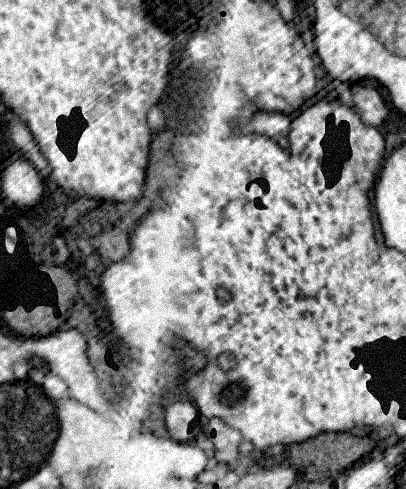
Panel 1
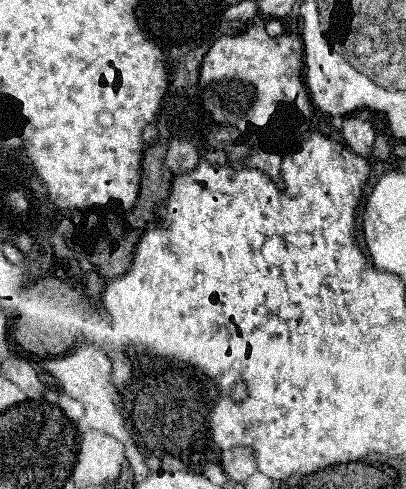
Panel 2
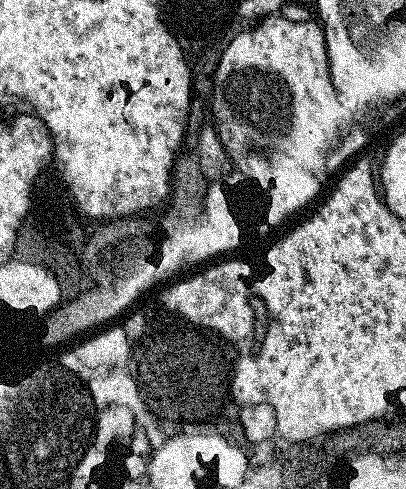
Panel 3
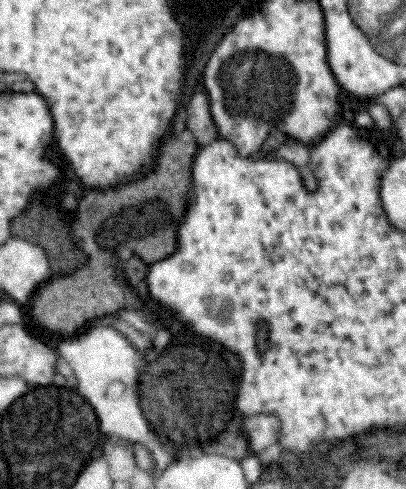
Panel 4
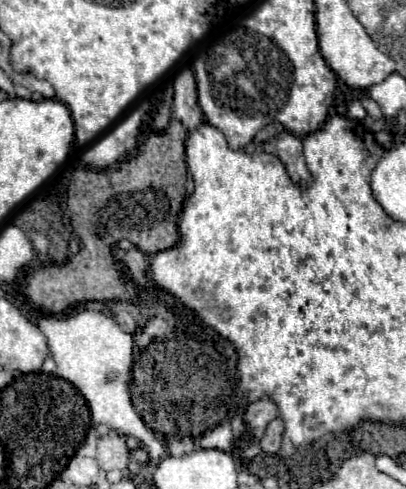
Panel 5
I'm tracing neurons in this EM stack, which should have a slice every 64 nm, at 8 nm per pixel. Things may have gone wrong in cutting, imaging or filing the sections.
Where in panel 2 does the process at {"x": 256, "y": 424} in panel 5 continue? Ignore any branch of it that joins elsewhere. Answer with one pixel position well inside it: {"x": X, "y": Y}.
{"x": 239, "y": 466}

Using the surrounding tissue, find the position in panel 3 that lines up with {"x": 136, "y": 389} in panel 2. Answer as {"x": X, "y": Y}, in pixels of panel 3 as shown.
{"x": 148, "y": 354}

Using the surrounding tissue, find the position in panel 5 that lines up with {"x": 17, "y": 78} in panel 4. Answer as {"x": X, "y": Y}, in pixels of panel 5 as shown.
{"x": 36, "y": 88}

